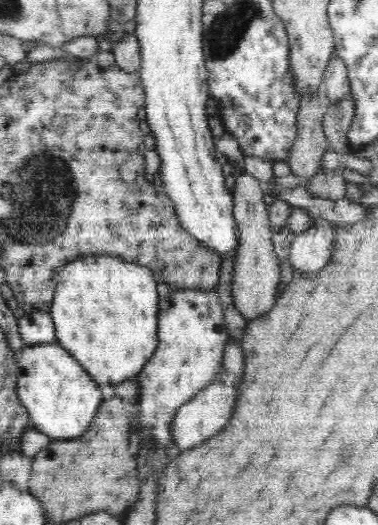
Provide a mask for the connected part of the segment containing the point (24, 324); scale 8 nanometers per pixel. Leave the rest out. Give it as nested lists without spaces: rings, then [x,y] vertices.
[[[31,311],[18,320],[18,331],[25,346],[37,343],[53,343],[56,340],[55,325],[49,311]]]

